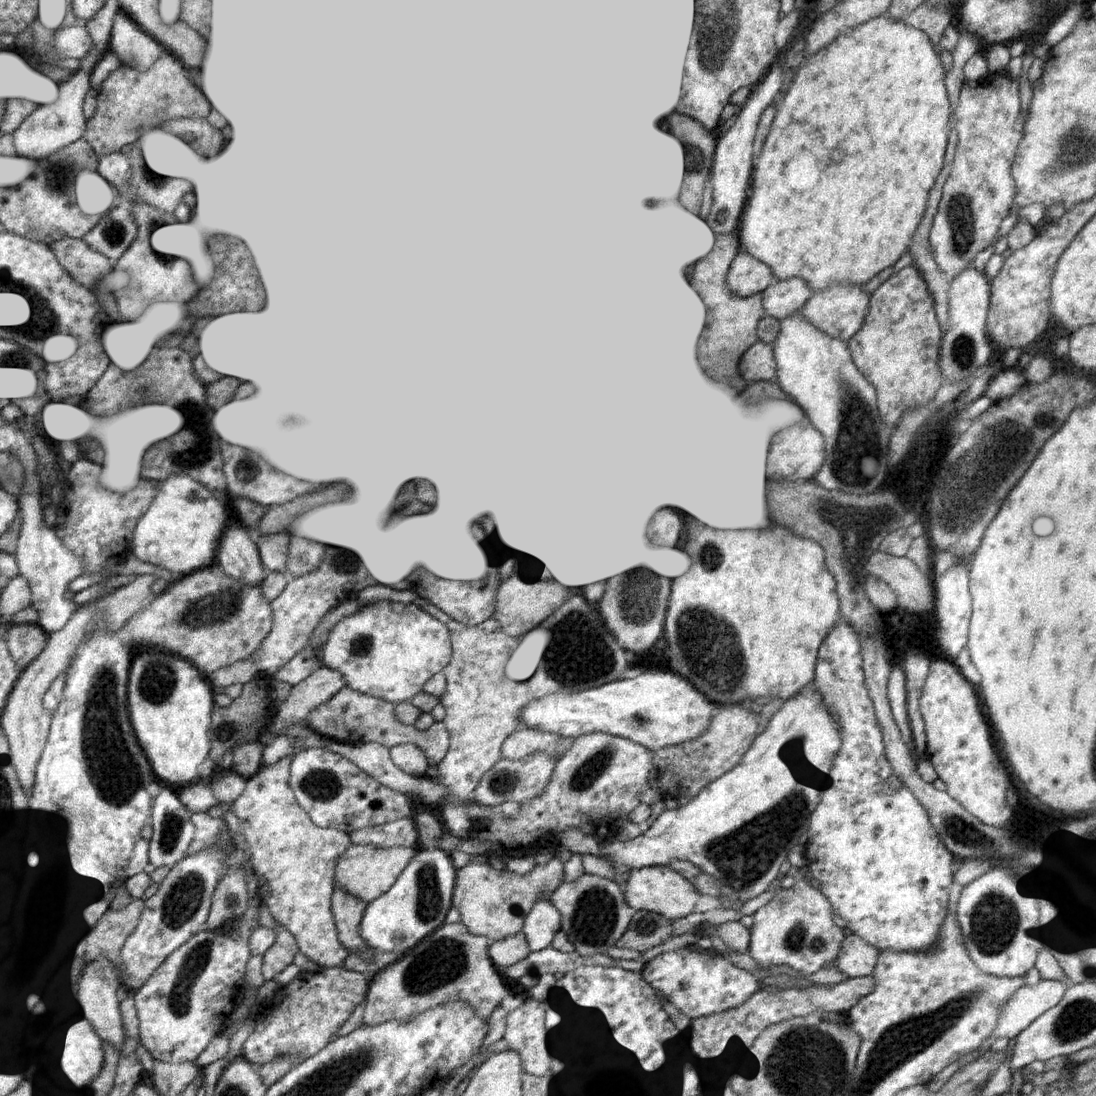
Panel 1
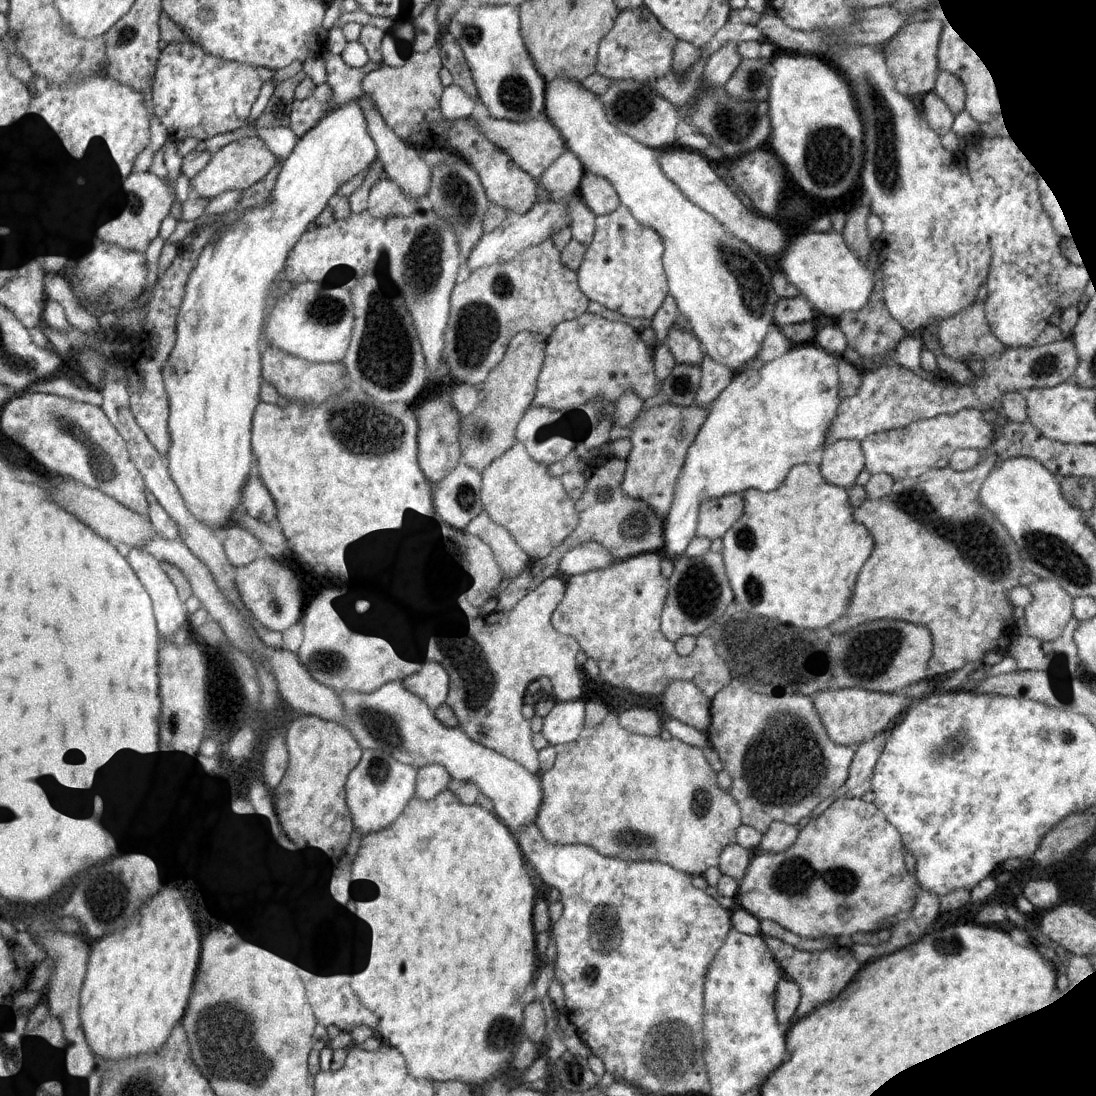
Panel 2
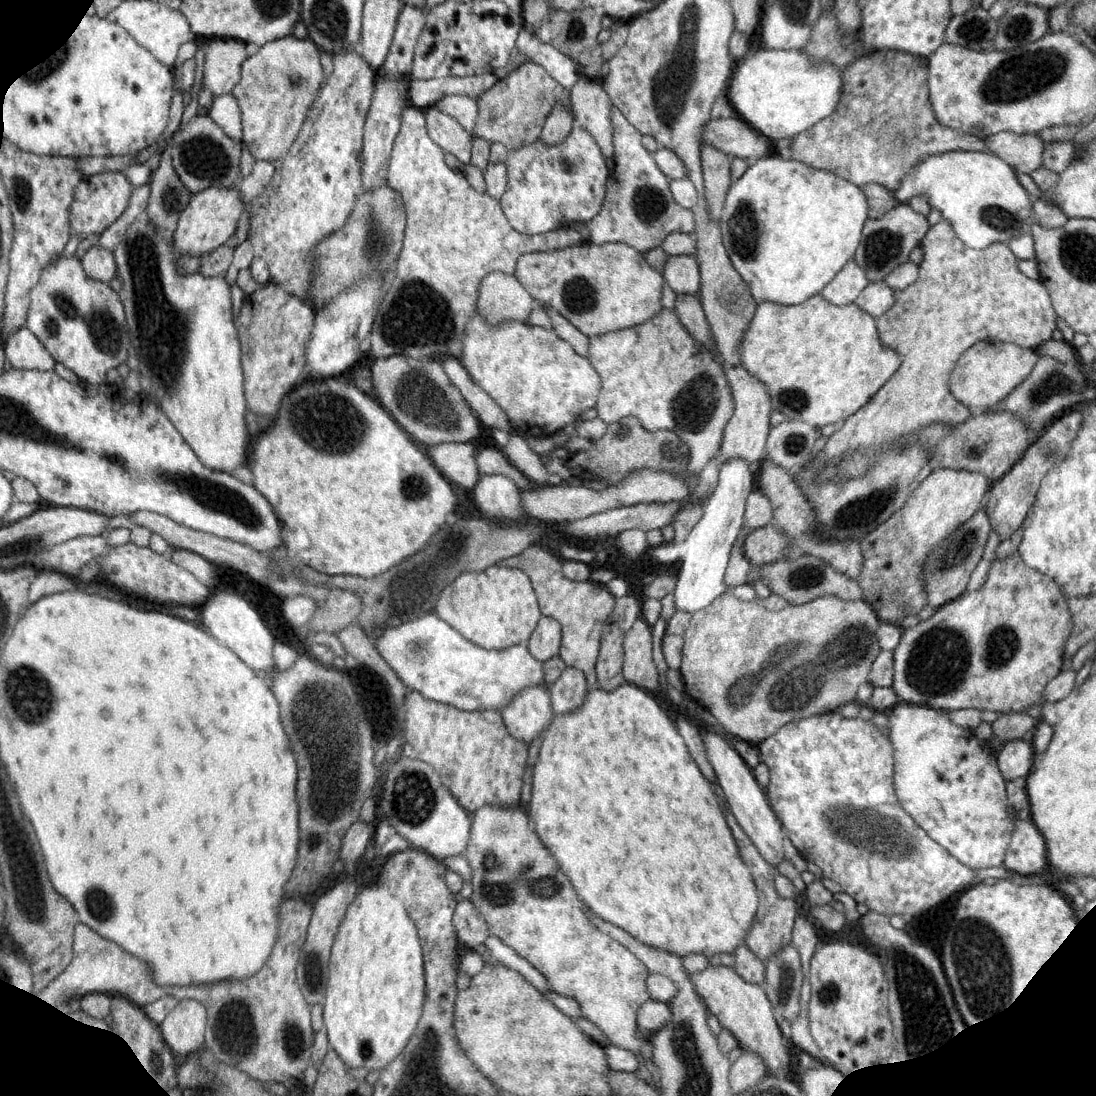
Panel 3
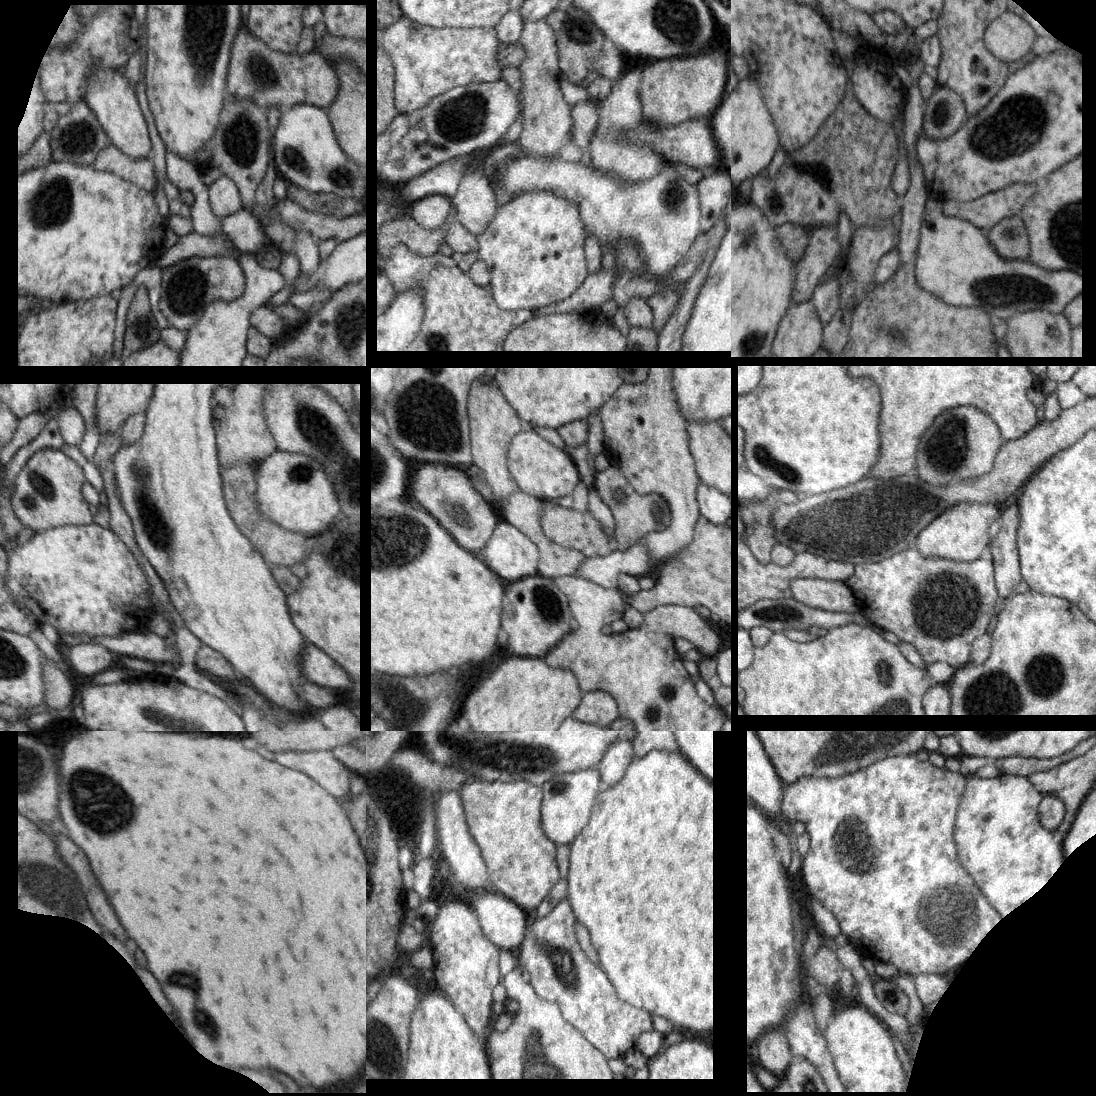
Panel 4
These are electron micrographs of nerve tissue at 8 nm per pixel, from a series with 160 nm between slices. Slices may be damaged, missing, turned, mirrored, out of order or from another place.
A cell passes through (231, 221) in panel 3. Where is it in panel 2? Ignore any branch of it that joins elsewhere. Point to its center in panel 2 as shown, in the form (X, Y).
(240, 164)

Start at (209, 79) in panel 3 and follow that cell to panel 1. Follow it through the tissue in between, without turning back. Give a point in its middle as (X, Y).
(505, 952)

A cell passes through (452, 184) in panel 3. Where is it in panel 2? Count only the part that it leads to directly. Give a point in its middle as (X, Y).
(532, 292)

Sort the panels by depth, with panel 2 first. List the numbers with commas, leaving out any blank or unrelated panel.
2, 4, 1, 3

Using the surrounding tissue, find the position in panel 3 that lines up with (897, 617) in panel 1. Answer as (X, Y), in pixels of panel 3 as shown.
(281, 598)

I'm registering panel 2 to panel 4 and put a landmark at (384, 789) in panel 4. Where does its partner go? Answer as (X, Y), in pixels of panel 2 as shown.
(221, 657)

